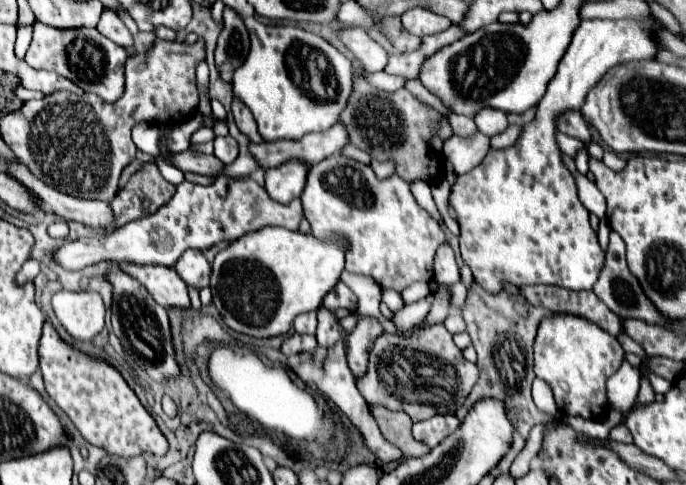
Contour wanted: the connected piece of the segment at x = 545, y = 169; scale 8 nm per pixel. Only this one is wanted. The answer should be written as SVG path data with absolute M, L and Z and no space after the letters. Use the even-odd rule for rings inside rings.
M624 18L624 20L582 20L580 26L578 26L578 30L576 30L574 36L572 36L572 42L570 42L570 46L568 46L564 58L560 60L560 66L558 66L556 76L550 80L546 94L544 94L542 100L538 102L536 118L534 118L530 124L524 126L524 132L522 132L520 140L518 140L514 146L504 148L504 150L494 150L494 148L492 148L492 150L486 154L486 158L482 160L482 164L478 164L474 170L470 170L470 172L464 174L464 176L458 176L458 180L456 180L456 184L452 186L452 192L450 192L450 202L452 202L452 206L454 206L456 214L458 214L458 222L460 222L460 250L462 250L464 262L472 268L472 274L474 274L476 282L478 282L484 290L488 290L488 292L500 292L504 280L508 280L508 282L512 282L512 284L518 284L518 286L524 286L524 284L528 284L528 282L534 282L534 284L562 286L562 288L576 290L576 292L578 292L578 290L592 290L592 286L596 284L598 274L600 274L602 266L604 266L604 254L602 254L602 250L600 250L600 246L598 246L598 236L596 236L596 232L590 228L590 222L588 222L590 214L588 214L588 210L582 206L582 202L578 200L576 180L574 180L574 176L566 170L566 166L562 164L562 158L560 158L562 152L560 152L560 148L558 148L558 144L556 144L556 140L554 140L554 134L556 134L556 124L554 124L554 120L556 120L558 114L562 114L562 112L566 112L566 110L580 110L580 106L584 104L586 92L588 92L592 86L596 86L596 82L598 82L610 68L614 68L614 66L618 66L618 64L624 64L624 62L630 62L630 60L654 60L656 54L658 54L658 42L656 42L656 38L654 38L656 30L658 30L656 18L650 18L650 20L634 20L634 18Z

